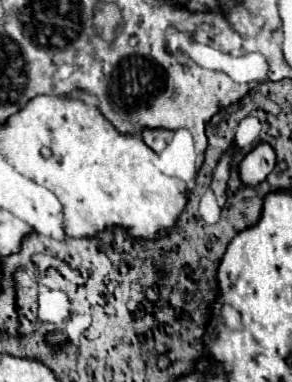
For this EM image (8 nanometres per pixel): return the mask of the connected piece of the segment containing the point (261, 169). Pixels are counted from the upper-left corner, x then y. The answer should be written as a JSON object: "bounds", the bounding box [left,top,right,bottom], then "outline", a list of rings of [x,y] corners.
{"bounds":[239,144,275,186],"outline":[[[259,144],[251,154],[245,156],[245,160],[239,164],[241,180],[249,186],[261,184],[267,174],[275,168],[275,152],[269,144]]]}

